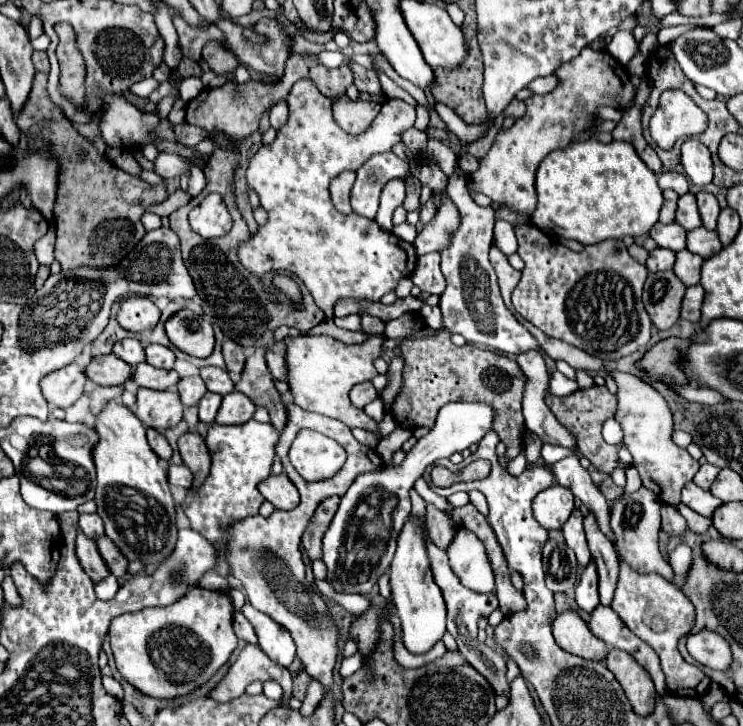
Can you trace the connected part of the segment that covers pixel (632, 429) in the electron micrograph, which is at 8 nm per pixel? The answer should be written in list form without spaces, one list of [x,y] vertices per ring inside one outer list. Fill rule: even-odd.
[[[612,372],[612,376],[618,384],[618,412],[614,418],[624,430],[624,444],[634,458],[642,486],[652,490],[660,502],[676,508],[680,504],[680,490],[694,478],[700,464],[672,442],[672,412],[664,396],[634,374]]]

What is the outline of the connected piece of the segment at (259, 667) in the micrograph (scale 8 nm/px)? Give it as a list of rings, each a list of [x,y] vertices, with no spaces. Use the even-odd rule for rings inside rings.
[[[256,644],[244,646],[238,660],[230,666],[228,674],[208,696],[218,702],[228,702],[236,696],[242,696],[244,688],[256,680],[260,682],[274,680],[284,688],[284,698],[286,700],[292,698],[292,676],[288,668],[282,668],[276,662],[272,662]]]

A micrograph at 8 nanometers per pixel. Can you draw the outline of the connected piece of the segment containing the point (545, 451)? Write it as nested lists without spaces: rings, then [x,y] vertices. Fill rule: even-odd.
[[[544,444],[542,446],[542,458],[544,458],[546,464],[554,464],[554,462],[558,462],[558,460],[570,456],[570,454],[572,454],[572,450],[568,450],[568,448],[552,446],[552,444]]]

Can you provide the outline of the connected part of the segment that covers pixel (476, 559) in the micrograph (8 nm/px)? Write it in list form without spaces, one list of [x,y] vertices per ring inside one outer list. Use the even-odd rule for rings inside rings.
[[[460,526],[446,552],[454,574],[466,588],[474,592],[494,590],[494,572],[490,566],[486,546],[472,530]]]

